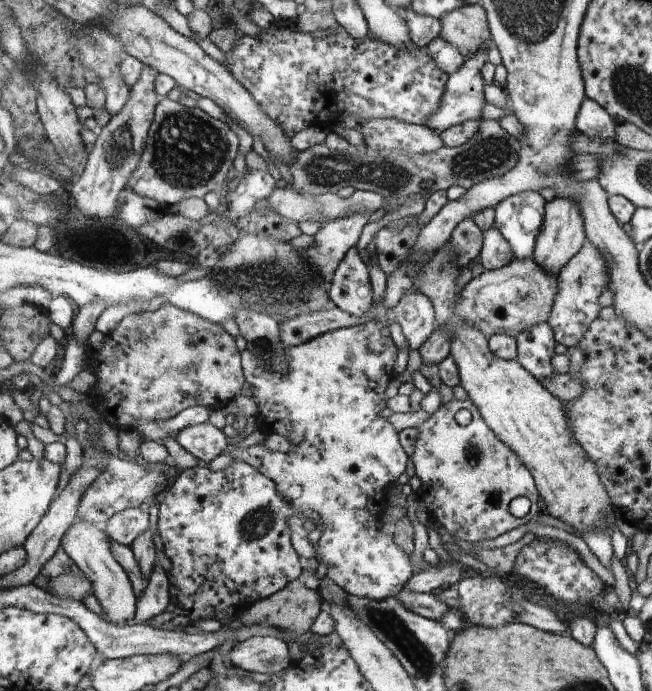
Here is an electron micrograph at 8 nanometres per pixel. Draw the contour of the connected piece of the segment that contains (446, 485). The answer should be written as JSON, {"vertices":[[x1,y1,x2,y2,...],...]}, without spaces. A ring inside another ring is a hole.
{"vertices":[[470,398,466,401,452,400,440,405,435,414,417,428,419,433,411,460,415,466,415,475,421,482,418,495,423,500,429,516,439,521,455,538,478,545,492,543,494,539,499,539,501,535,531,522,535,516,541,514,540,492,532,472,522,463,518,454,491,430,482,412],[461,408,469,410,472,415,471,422,465,426,461,426,455,418],[517,496,525,496,531,502,530,511,520,518,513,516,509,510,513,498]]}

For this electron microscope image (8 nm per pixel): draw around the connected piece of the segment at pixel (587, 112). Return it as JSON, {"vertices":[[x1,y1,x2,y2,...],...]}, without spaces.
{"vertices":[[586,97,578,112,577,128,590,139,608,141,617,136,617,122,603,105]]}

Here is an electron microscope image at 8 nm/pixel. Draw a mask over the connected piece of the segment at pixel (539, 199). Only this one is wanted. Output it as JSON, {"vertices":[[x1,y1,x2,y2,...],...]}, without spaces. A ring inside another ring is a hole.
{"vertices":[[525,191,495,207,496,227,513,247,517,259,534,256,548,202,538,191]]}

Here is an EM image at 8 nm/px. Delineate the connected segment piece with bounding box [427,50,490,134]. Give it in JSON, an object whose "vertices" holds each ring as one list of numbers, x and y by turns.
{"vertices":[[483,50,475,53,475,56,466,58,466,61,453,74,446,84,446,94,443,97,440,109,430,118,428,124,432,129,441,134,444,130,461,124,465,121,481,120,485,101,485,83,482,68,488,63,489,52]]}

